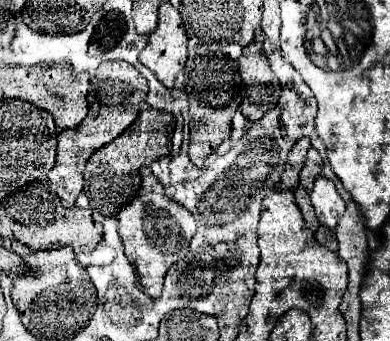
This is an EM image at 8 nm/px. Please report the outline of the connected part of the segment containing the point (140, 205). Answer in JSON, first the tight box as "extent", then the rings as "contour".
{"extent":[117,167,195,299],"contour":[[[141,167],[139,173],[141,187],[137,195],[131,199],[129,205],[117,211],[118,232],[125,245],[125,255],[139,275],[143,291],[149,297],[157,299],[161,295],[163,277],[167,269],[189,253],[189,241],[195,235],[195,219],[185,207],[181,207],[165,195],[161,183],[155,179],[149,167]]]}

